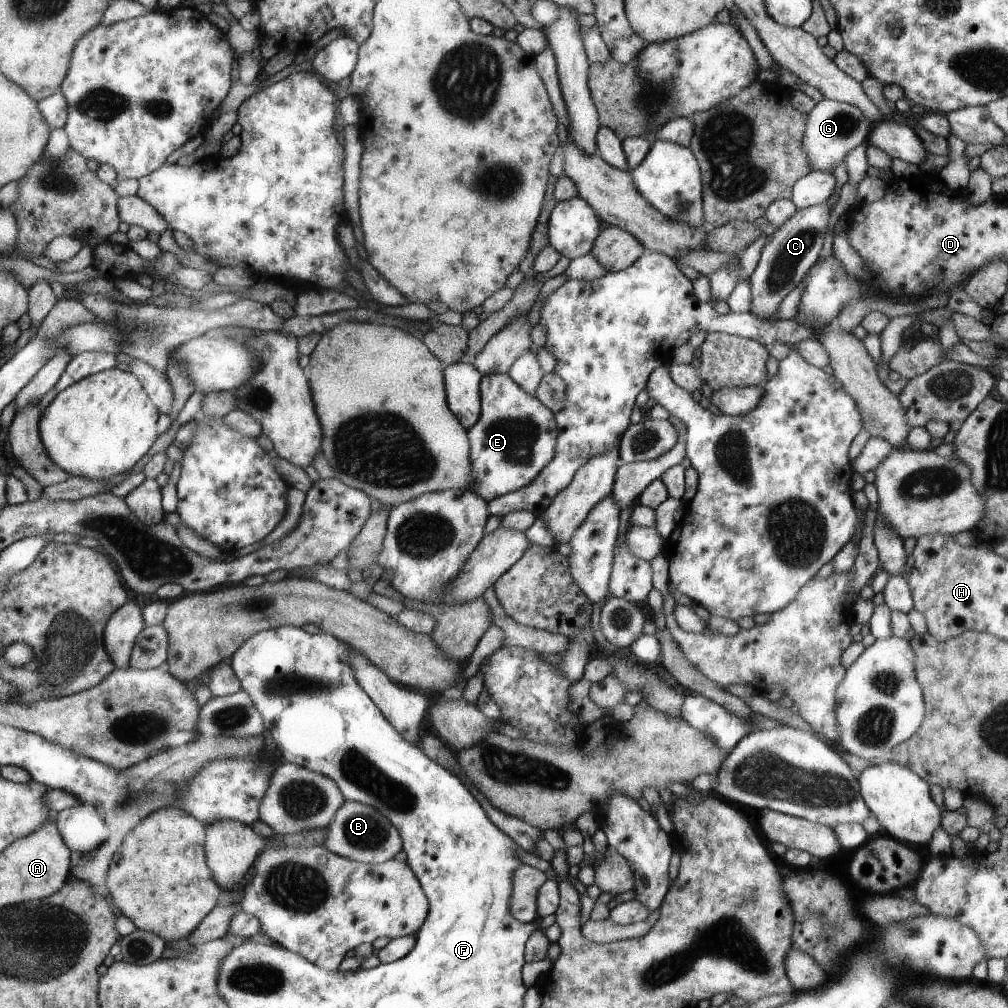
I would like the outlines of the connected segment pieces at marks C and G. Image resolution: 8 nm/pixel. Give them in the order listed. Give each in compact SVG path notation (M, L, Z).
M827 201L806 209L796 209L781 226L776 227L773 234L767 236L759 260L747 279L750 282L751 297L748 311L753 316L762 321L773 320L779 301L798 284L808 268L815 263L823 242L829 212Z
M821 99L817 104L814 104L814 107L806 116L803 136L804 151L806 152L808 159L812 161L812 169L830 173L832 172L831 166L843 162L843 157L851 148L854 148L866 140L866 134L871 126L870 120L856 106L829 99Z

